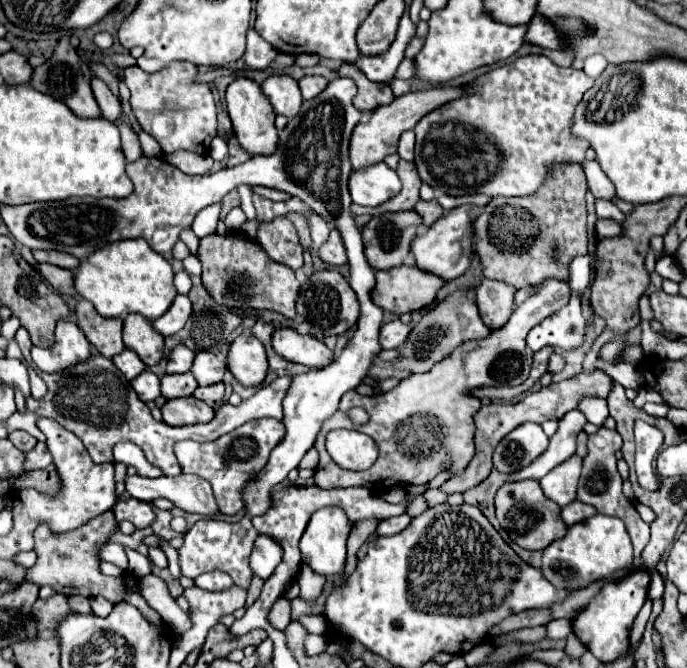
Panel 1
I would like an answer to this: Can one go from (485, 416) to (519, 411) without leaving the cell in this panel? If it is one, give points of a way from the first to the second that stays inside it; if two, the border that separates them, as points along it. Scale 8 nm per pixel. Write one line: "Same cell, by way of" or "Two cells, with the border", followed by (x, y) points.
Same cell, by way of (501, 409)

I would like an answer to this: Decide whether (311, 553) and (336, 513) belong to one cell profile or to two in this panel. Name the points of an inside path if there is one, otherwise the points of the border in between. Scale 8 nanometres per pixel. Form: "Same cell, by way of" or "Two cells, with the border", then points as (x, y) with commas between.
Same cell, by way of (324, 531)

